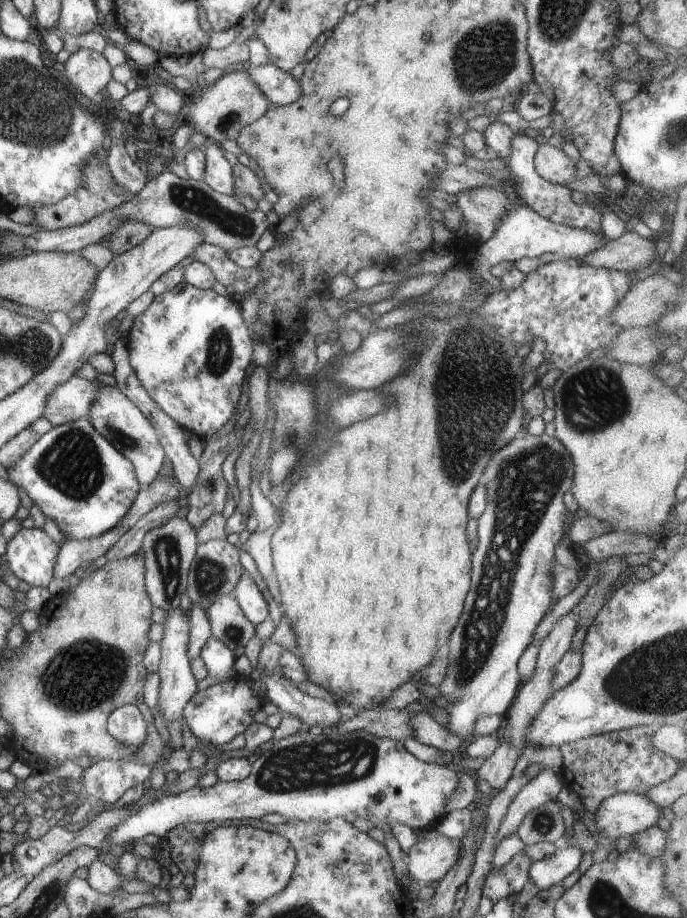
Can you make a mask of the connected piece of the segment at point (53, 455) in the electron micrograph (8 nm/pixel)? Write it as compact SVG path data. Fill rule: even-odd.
M86 417L54 426L39 436L21 460L6 468L6 474L11 484L22 488L34 505L58 524L64 539L76 541L96 538L117 526L142 488L132 462Z

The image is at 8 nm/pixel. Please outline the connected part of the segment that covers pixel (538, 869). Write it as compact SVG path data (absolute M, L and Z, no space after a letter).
M569 845L557 850L548 858L533 862L529 869L529 880L540 890L548 889L563 880L579 868L583 852L578 845Z

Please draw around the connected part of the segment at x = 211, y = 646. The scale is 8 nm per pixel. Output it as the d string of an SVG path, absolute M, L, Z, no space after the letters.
M211 636L208 642L204 644L200 657L208 670L209 676L227 681L230 678L238 676L235 668L237 657L234 652L225 646L218 638Z

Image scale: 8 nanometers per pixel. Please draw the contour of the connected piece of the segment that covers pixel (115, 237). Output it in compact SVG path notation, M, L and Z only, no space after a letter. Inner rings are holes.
M126 220L118 230L104 236L101 242L106 248L112 247L116 255L120 255L141 244L154 230L150 224L136 222L136 220Z

